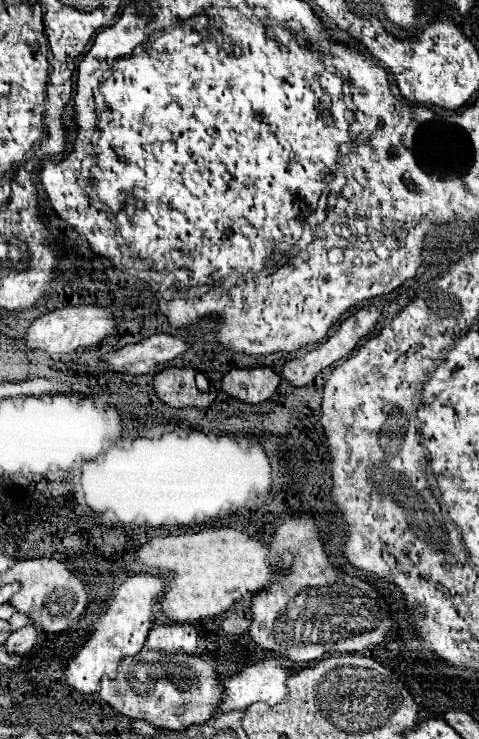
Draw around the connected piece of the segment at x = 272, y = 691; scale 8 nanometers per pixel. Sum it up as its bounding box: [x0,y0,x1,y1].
[220,657,294,711]

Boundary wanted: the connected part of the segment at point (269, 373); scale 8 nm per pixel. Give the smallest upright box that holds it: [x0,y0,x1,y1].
[222,367,280,403]

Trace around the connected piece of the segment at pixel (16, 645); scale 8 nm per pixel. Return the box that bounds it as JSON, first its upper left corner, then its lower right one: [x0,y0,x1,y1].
[4,625,38,655]

